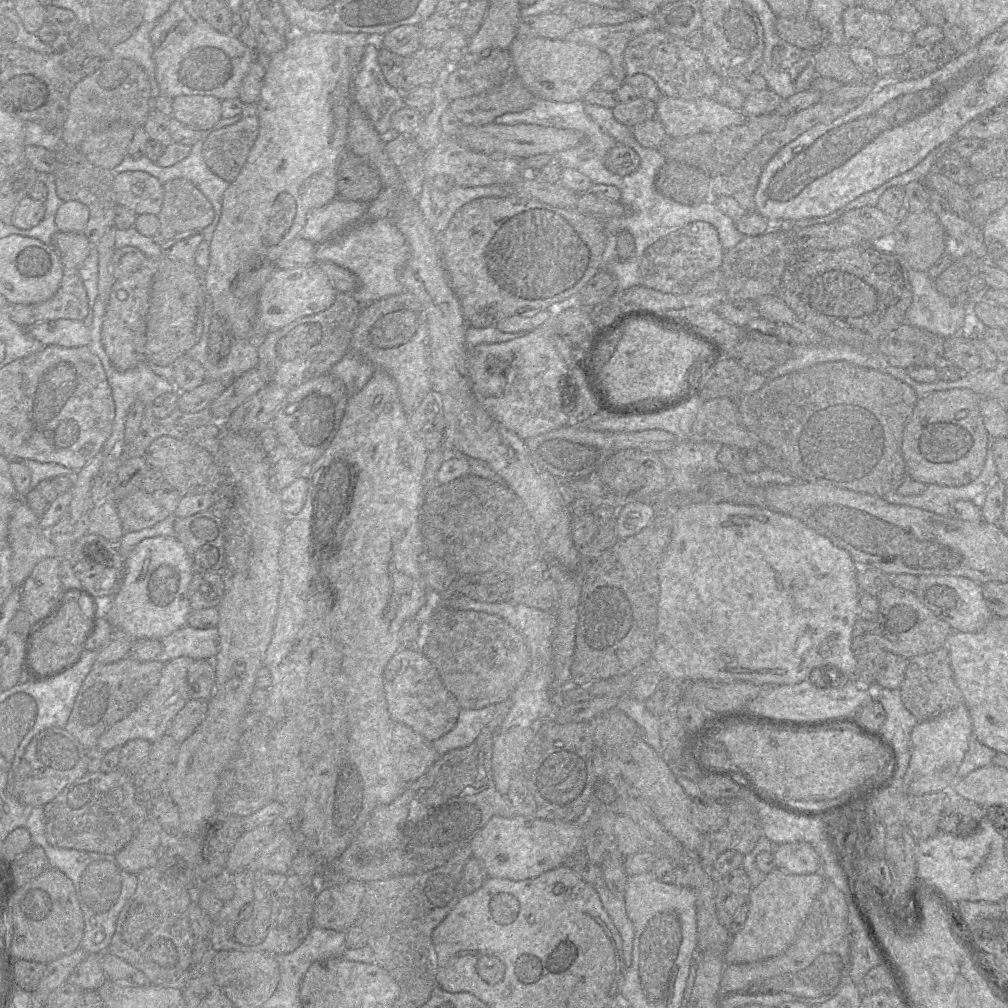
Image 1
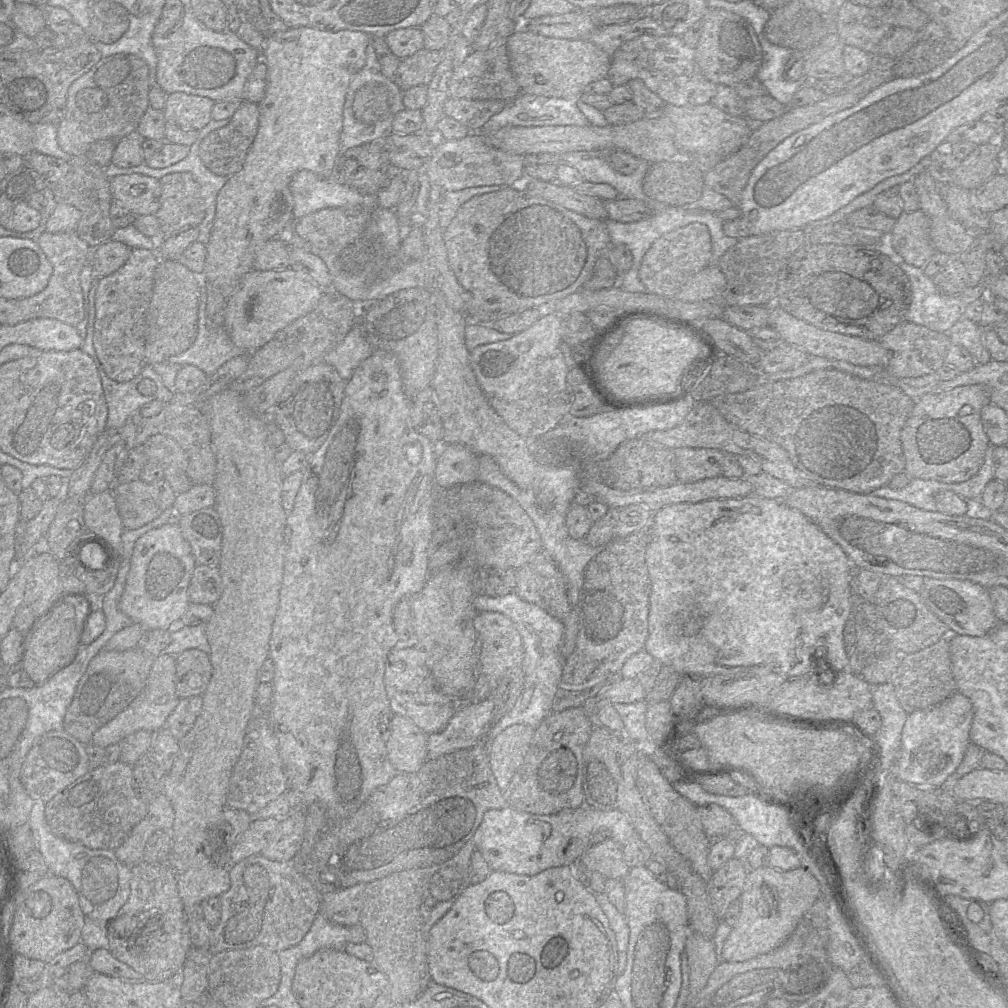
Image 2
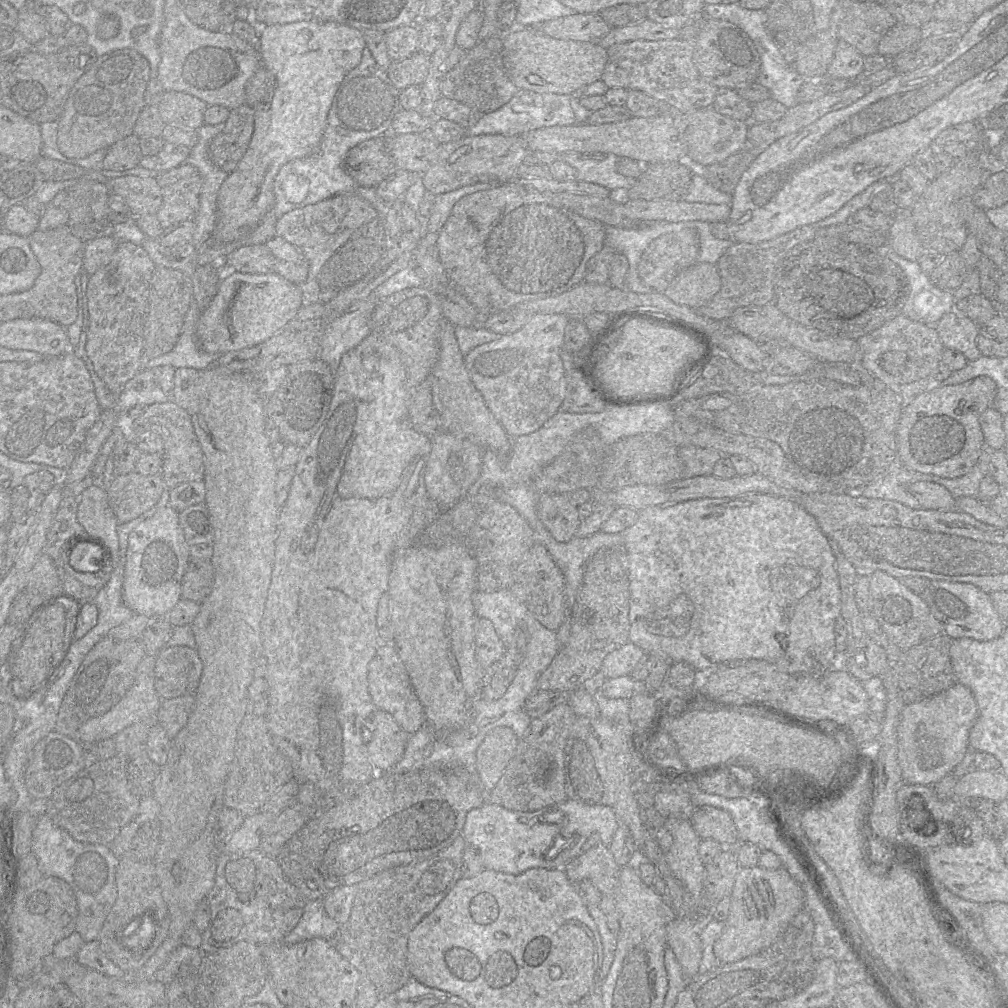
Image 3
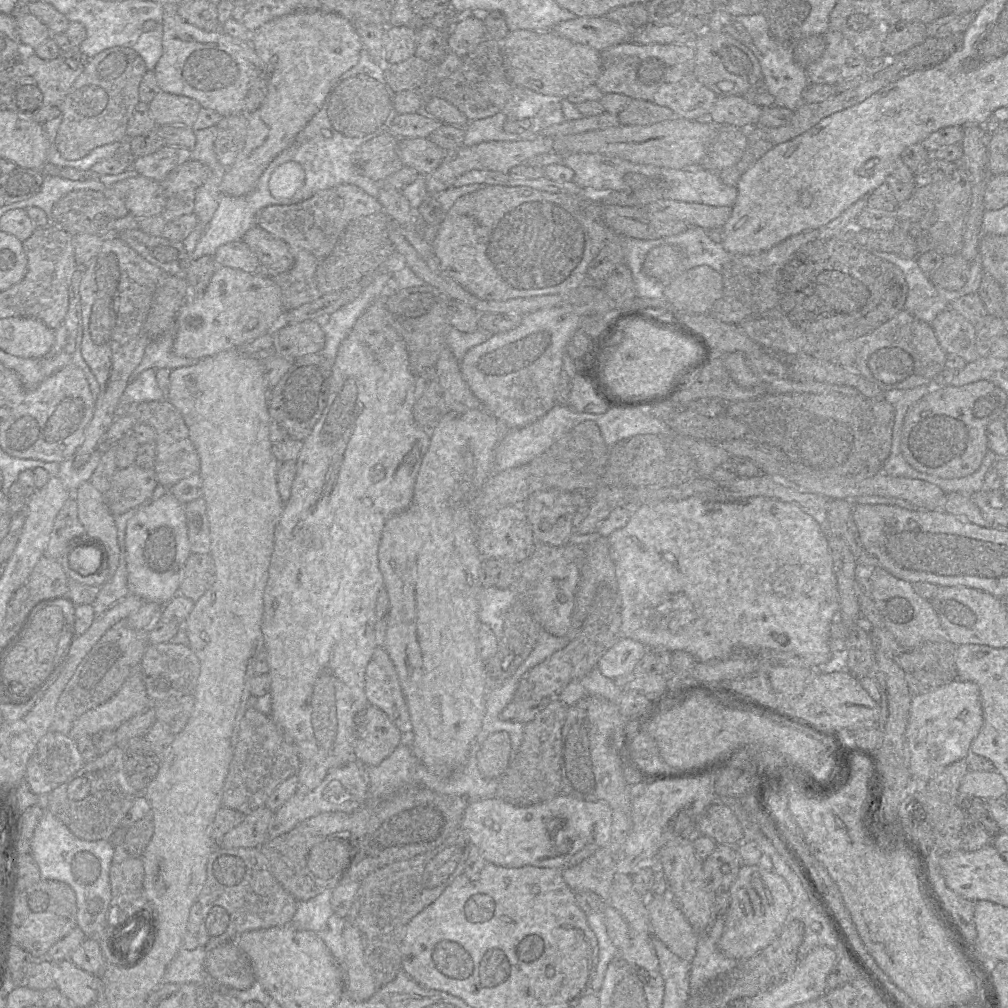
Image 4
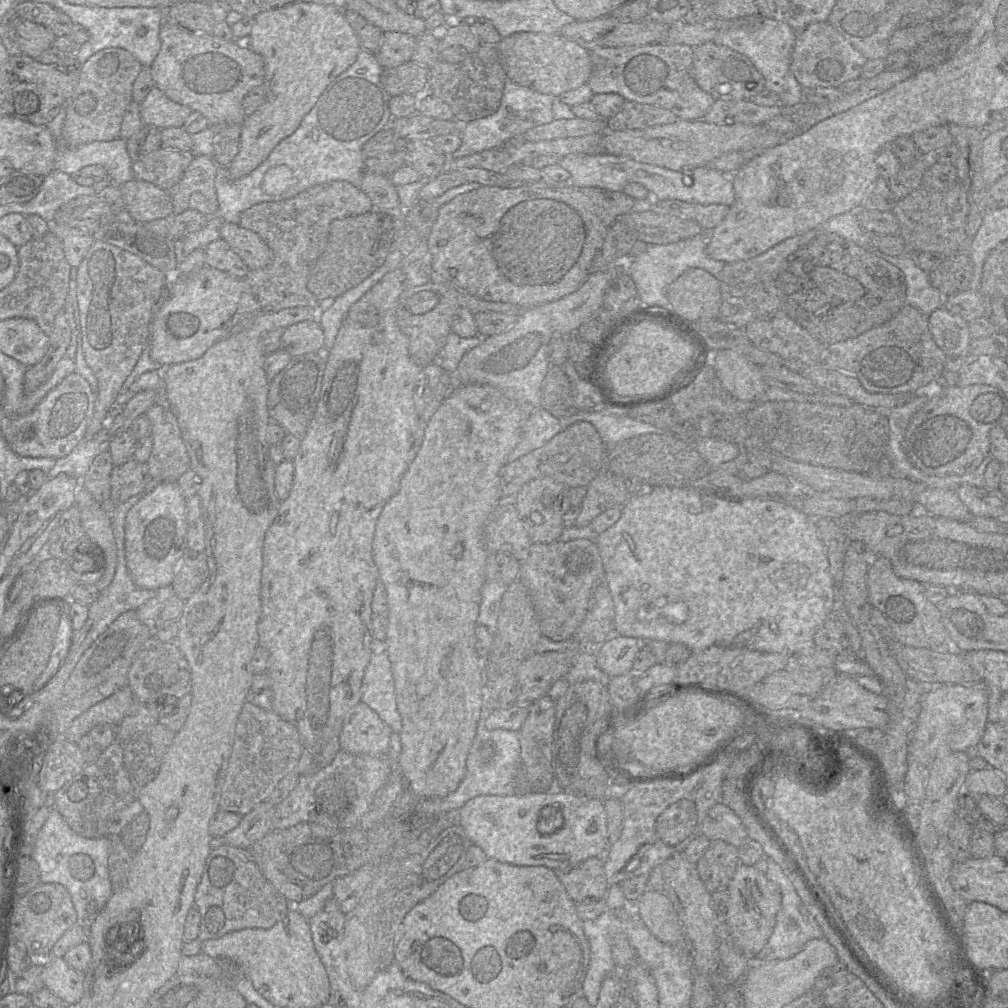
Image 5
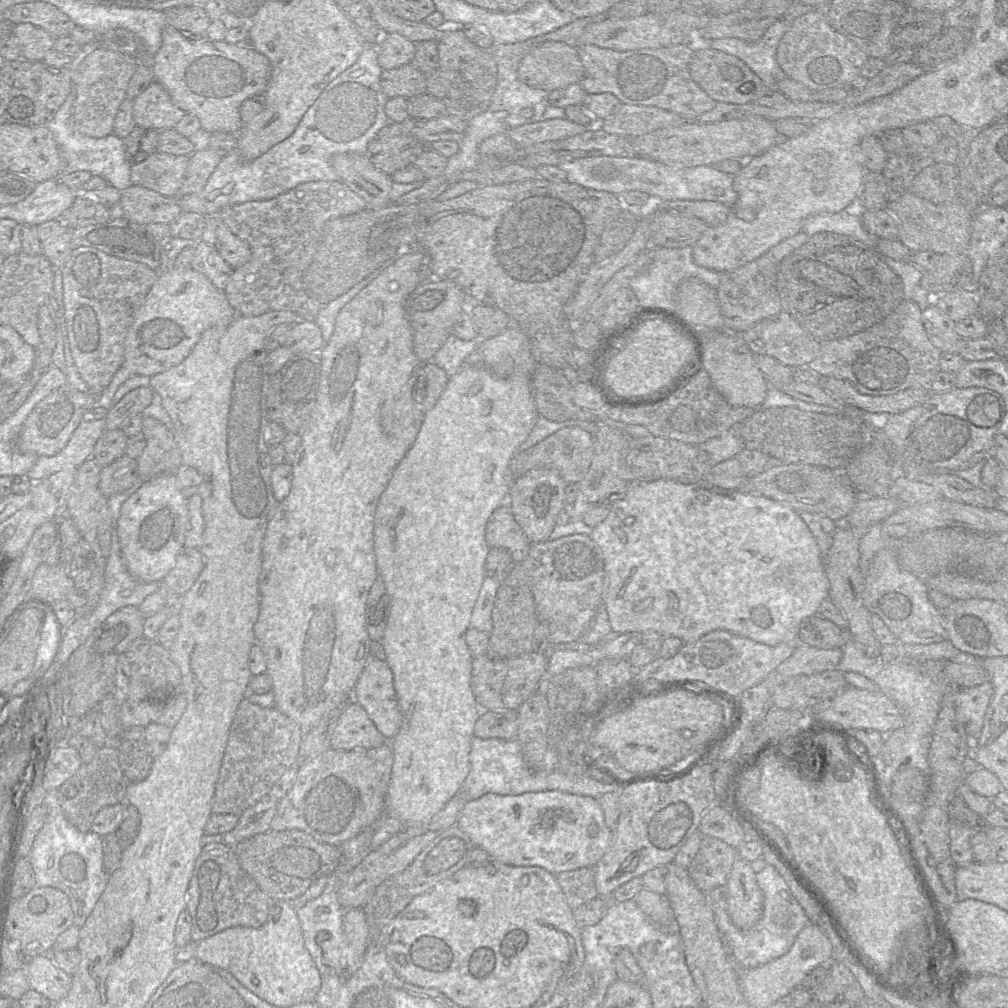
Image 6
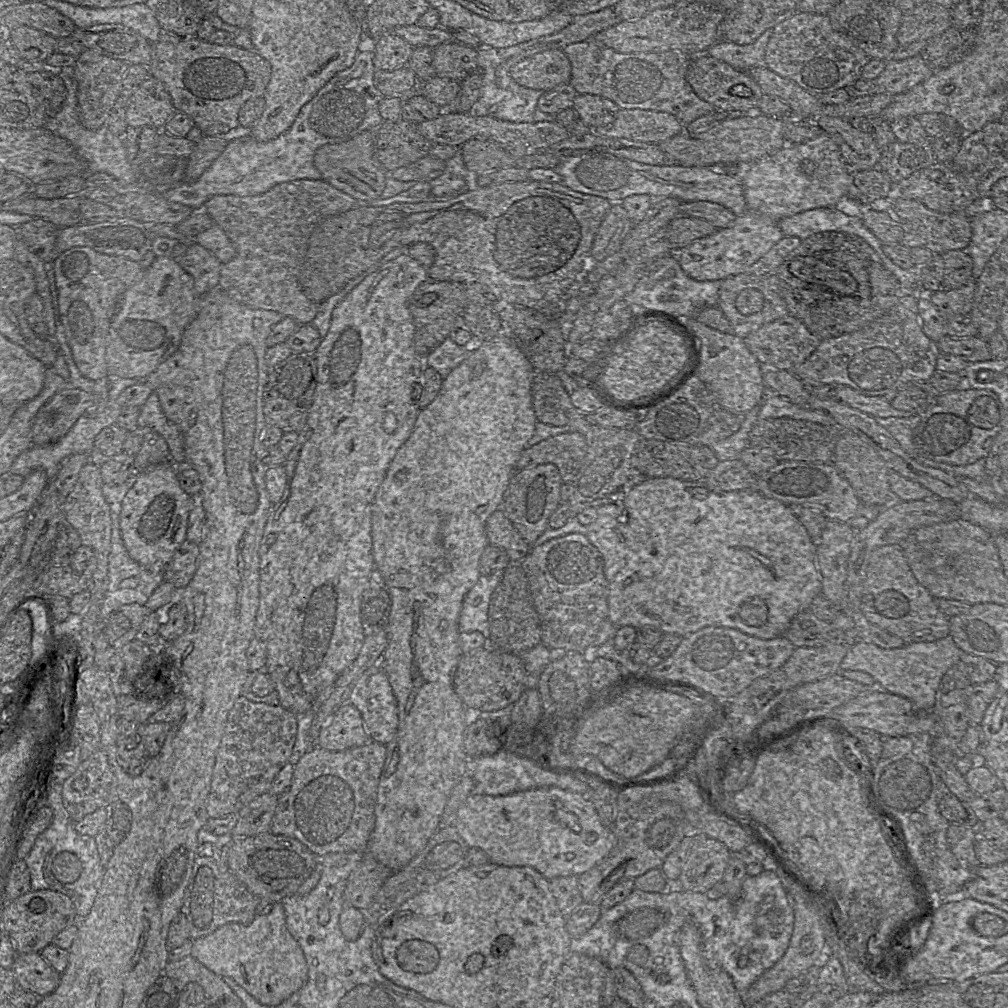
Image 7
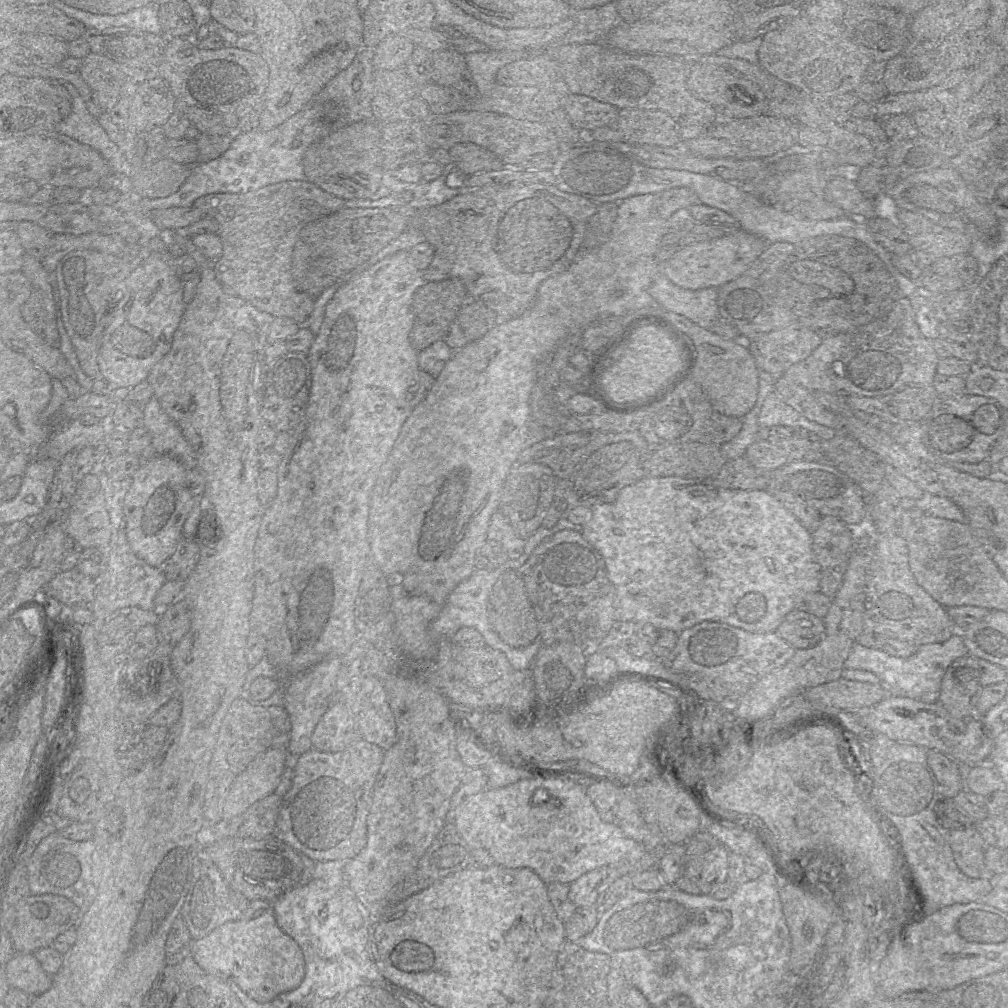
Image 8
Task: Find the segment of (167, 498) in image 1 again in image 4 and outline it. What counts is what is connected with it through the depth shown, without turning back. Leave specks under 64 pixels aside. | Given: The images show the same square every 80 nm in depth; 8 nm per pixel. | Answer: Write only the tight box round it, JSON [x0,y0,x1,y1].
[105,463,157,516]

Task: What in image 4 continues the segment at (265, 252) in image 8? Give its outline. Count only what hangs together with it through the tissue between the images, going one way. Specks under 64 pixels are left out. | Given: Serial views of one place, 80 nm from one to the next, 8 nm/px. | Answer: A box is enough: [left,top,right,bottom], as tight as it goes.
[256,184,382,310]

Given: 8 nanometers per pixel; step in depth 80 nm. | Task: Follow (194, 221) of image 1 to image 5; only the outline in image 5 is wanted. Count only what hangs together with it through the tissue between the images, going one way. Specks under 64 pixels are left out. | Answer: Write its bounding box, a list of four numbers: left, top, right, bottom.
[168,156,218,217]

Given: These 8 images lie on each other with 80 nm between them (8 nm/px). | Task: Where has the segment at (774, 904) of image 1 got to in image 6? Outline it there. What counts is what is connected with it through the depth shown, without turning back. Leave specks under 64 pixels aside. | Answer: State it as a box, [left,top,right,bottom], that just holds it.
[726,857,764,930]

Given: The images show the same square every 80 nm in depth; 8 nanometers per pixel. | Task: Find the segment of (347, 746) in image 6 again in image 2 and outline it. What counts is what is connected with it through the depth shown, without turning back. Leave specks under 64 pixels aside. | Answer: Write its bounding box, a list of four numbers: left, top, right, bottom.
[386,714,427,771]

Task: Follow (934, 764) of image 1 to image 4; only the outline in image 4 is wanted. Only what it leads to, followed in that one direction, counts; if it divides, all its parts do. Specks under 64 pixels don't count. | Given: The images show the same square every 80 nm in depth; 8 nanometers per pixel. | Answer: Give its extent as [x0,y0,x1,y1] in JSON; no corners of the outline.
[906,679,983,784]

